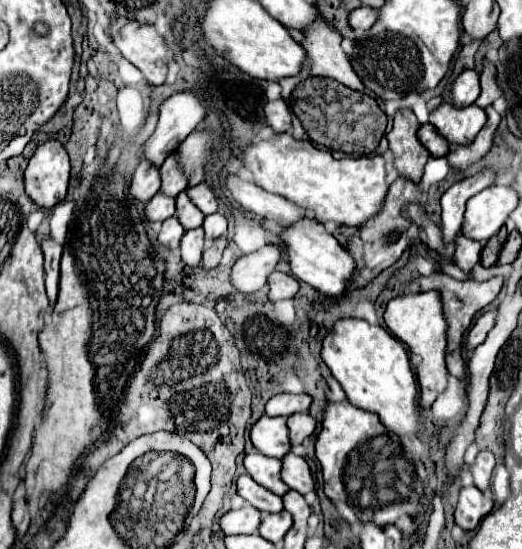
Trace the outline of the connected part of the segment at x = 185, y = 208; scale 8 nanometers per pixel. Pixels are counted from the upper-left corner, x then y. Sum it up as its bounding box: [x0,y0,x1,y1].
[176,191,204,231]

